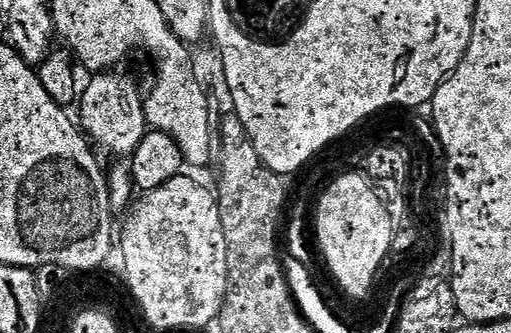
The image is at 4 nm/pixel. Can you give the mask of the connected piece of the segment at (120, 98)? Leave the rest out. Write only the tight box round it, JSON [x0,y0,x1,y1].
[77,71,149,157]

